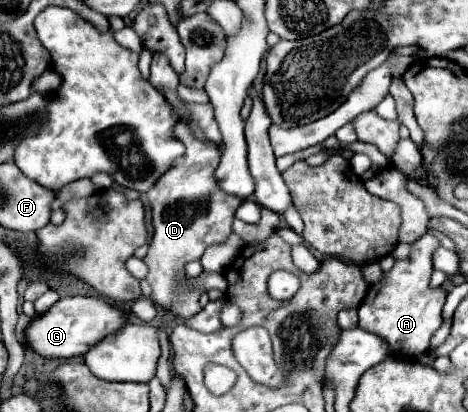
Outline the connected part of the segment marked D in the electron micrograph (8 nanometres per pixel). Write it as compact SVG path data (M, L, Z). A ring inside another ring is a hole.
M178 121L174 133L180 141L184 141L186 153L178 159L178 163L170 167L170 173L164 173L158 179L158 185L154 185L154 189L148 191L154 237L144 261L150 269L146 277L146 281L152 287L150 301L160 307L170 307L176 311L178 317L186 319L200 311L200 303L198 303L200 293L190 291L186 295L174 295L176 277L182 277L184 265L188 261L200 259L208 245L226 241L226 237L232 231L234 213L242 201L238 197L230 197L222 193L214 181L214 169L218 167L222 155L220 147L198 141L190 133L186 121Z

